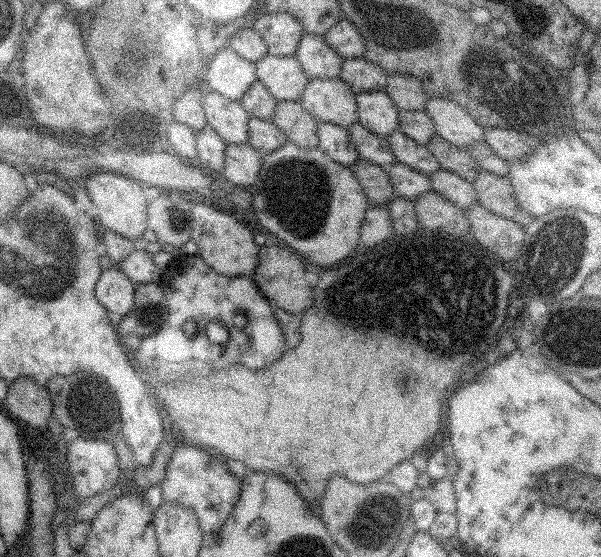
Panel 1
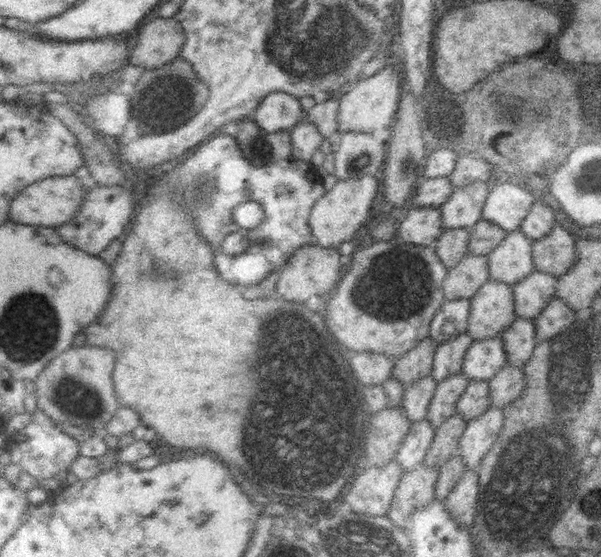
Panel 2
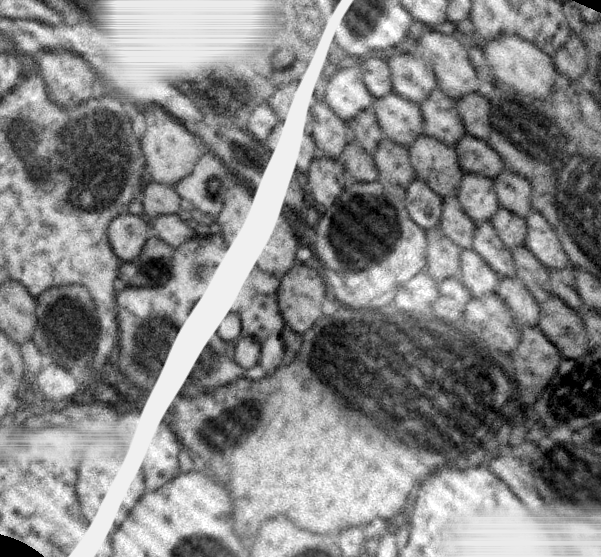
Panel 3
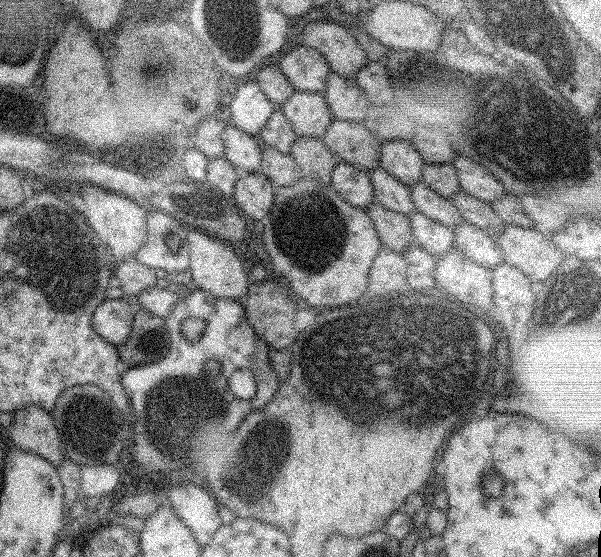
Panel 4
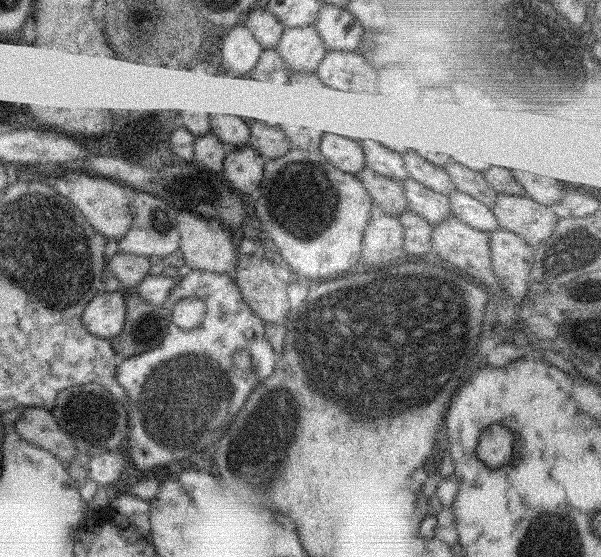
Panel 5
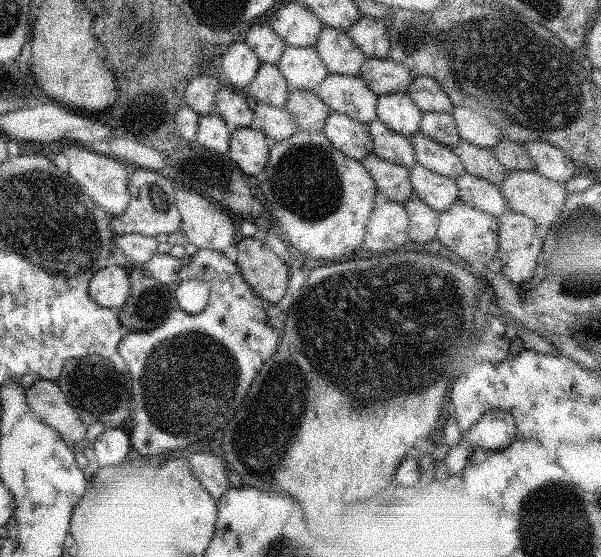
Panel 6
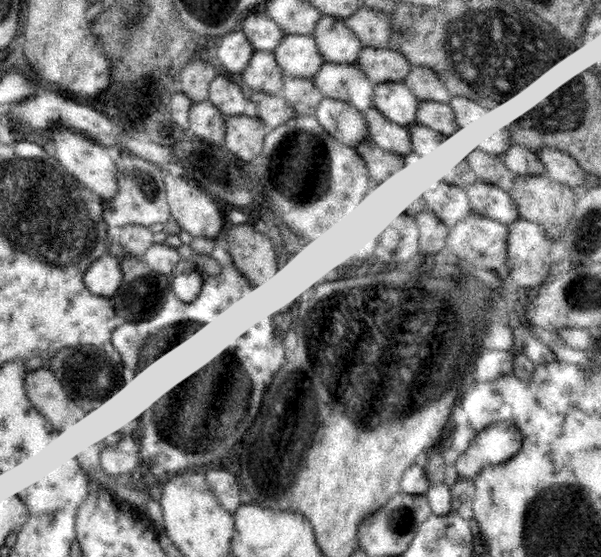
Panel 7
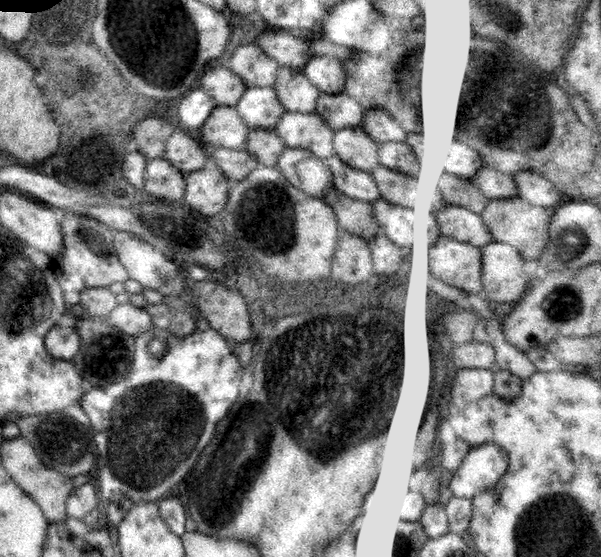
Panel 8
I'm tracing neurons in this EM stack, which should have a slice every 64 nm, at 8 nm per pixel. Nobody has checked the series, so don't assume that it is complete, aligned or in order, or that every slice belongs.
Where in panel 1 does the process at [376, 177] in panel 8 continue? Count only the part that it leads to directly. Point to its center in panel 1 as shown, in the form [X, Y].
[404, 151]

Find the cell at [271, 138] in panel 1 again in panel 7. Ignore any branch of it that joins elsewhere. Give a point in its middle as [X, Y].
[274, 113]

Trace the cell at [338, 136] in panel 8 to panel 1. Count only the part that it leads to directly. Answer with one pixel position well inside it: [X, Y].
[375, 112]

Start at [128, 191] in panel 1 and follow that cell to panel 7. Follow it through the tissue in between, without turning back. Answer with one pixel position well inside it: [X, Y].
[88, 163]

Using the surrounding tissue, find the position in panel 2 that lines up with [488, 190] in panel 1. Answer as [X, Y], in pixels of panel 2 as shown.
[418, 473]

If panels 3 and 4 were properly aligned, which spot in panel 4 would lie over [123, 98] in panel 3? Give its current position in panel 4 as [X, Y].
[58, 194]

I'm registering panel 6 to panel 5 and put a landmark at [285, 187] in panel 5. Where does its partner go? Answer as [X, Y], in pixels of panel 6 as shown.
[287, 173]

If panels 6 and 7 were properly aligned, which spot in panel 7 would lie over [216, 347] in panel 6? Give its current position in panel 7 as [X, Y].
[225, 359]

